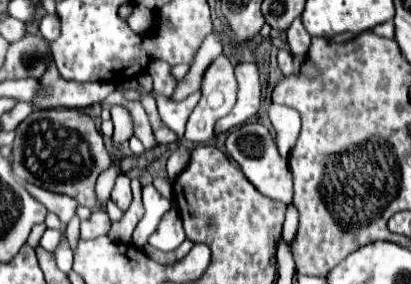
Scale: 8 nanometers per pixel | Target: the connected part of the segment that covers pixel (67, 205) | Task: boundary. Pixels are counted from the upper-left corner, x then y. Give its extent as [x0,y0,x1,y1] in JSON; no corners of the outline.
[28,185,78,225]

